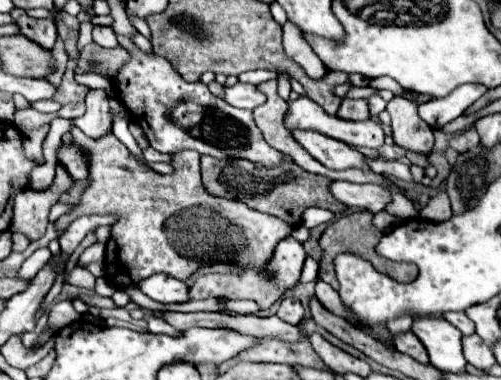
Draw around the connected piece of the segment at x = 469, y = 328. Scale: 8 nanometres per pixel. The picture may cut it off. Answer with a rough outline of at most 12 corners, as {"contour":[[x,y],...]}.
{"contour":[[445,312],[443,318],[465,336],[475,332],[465,312]]}

